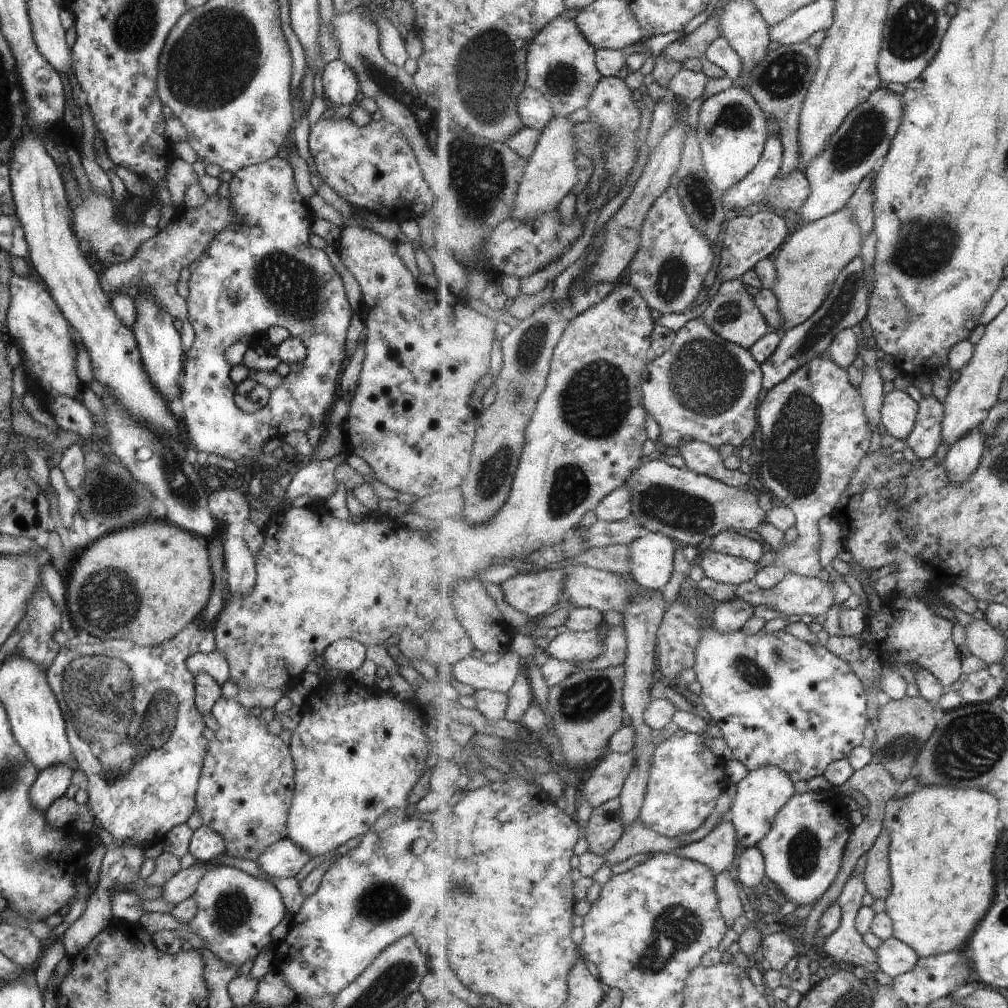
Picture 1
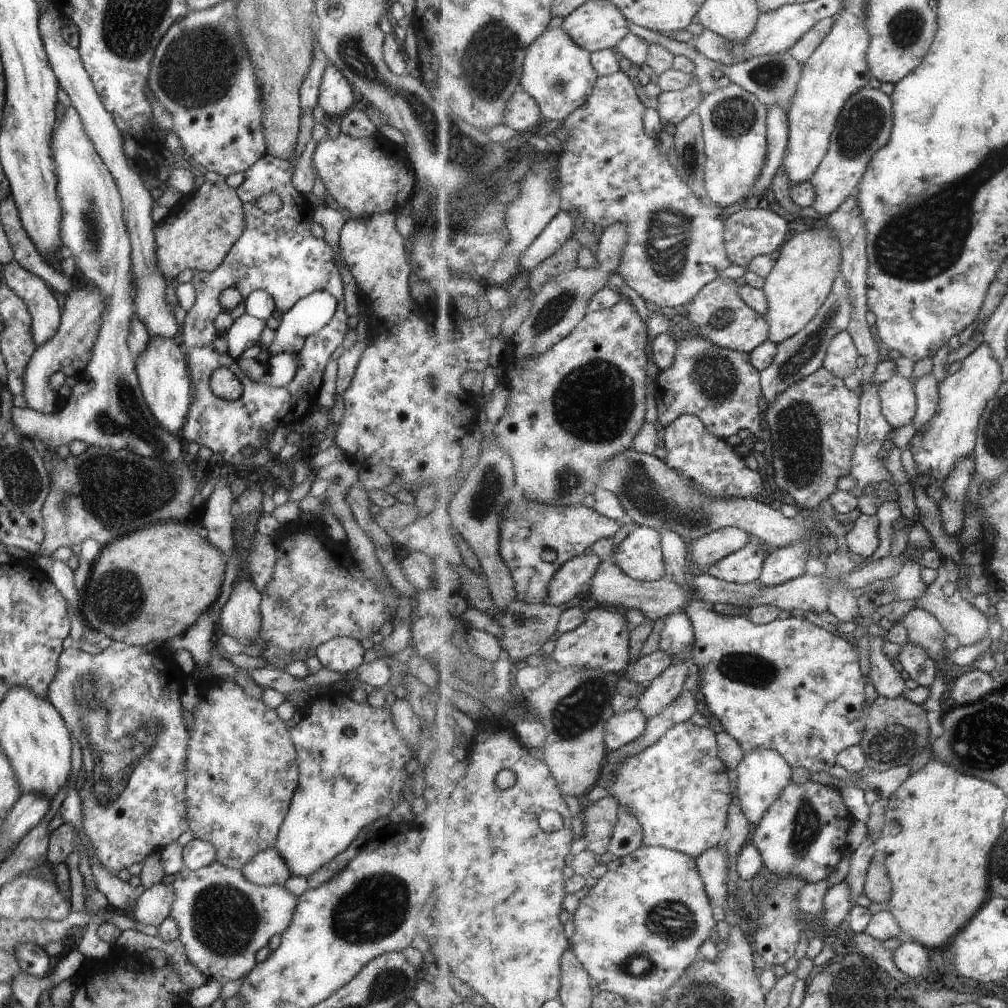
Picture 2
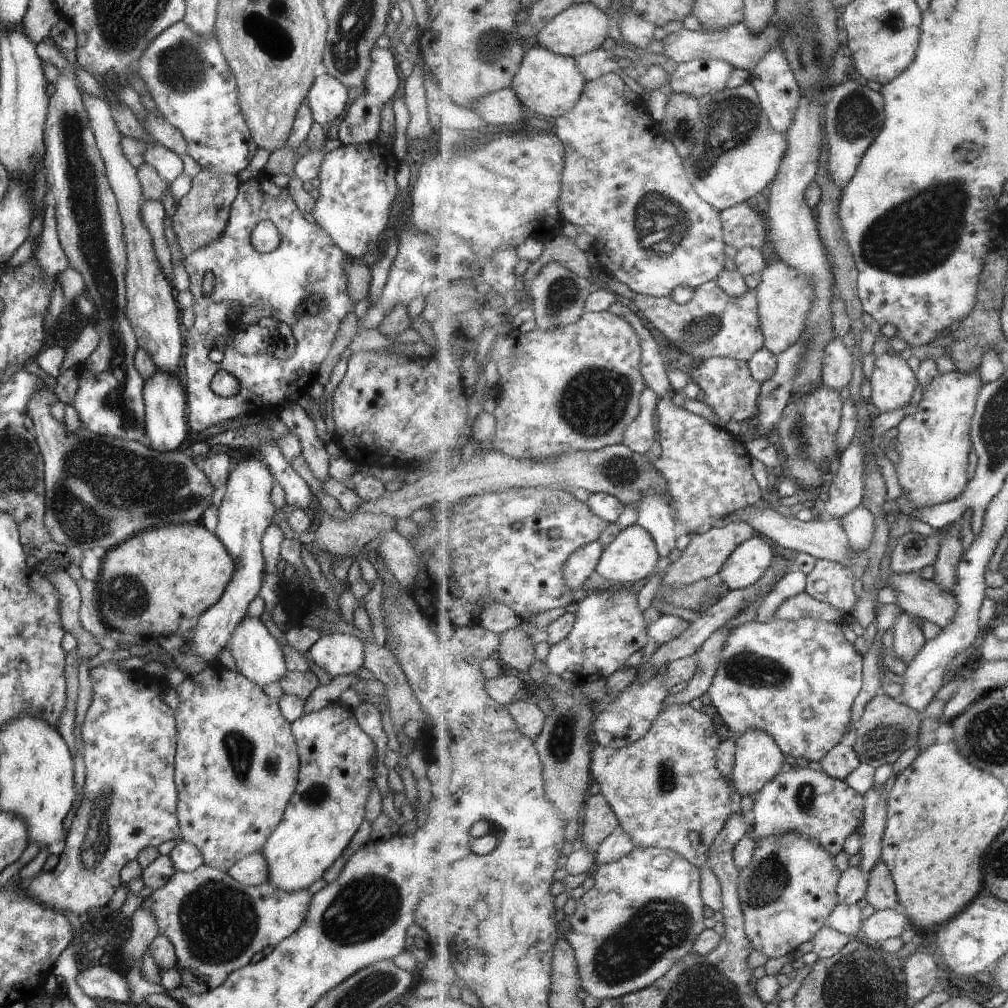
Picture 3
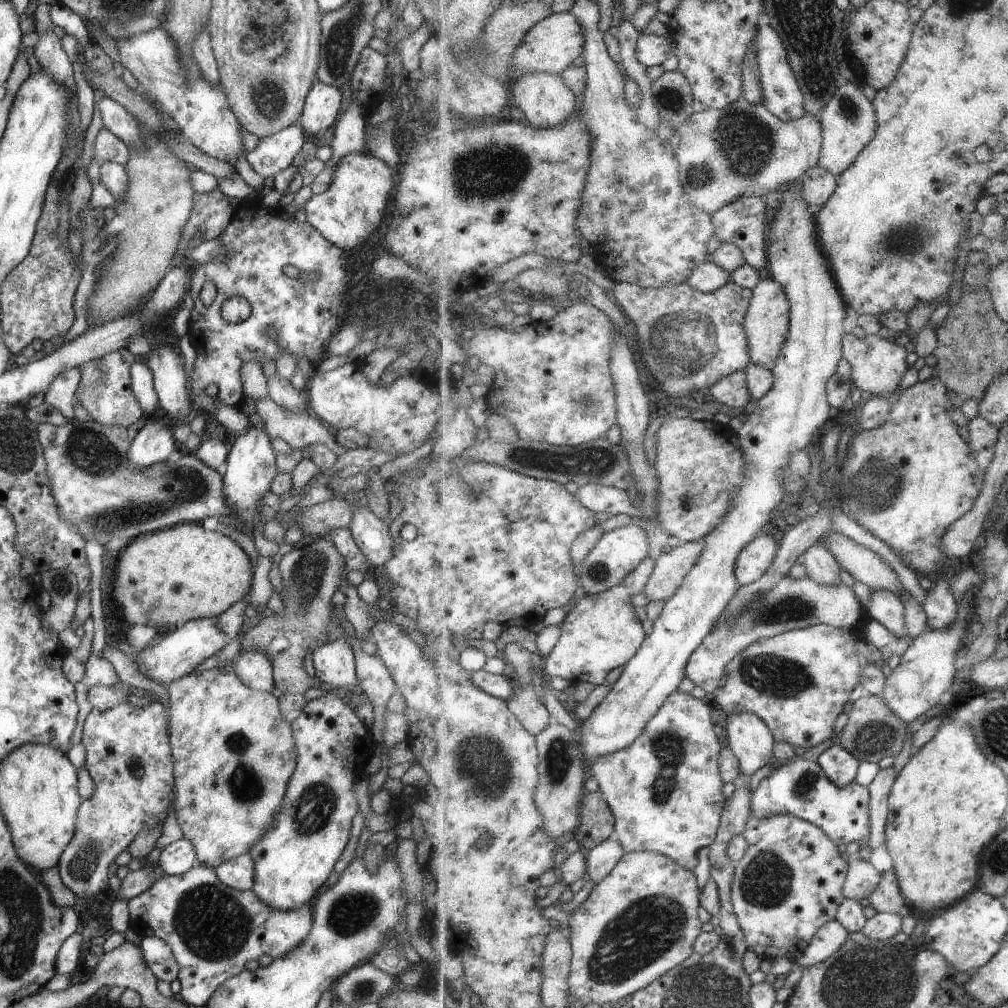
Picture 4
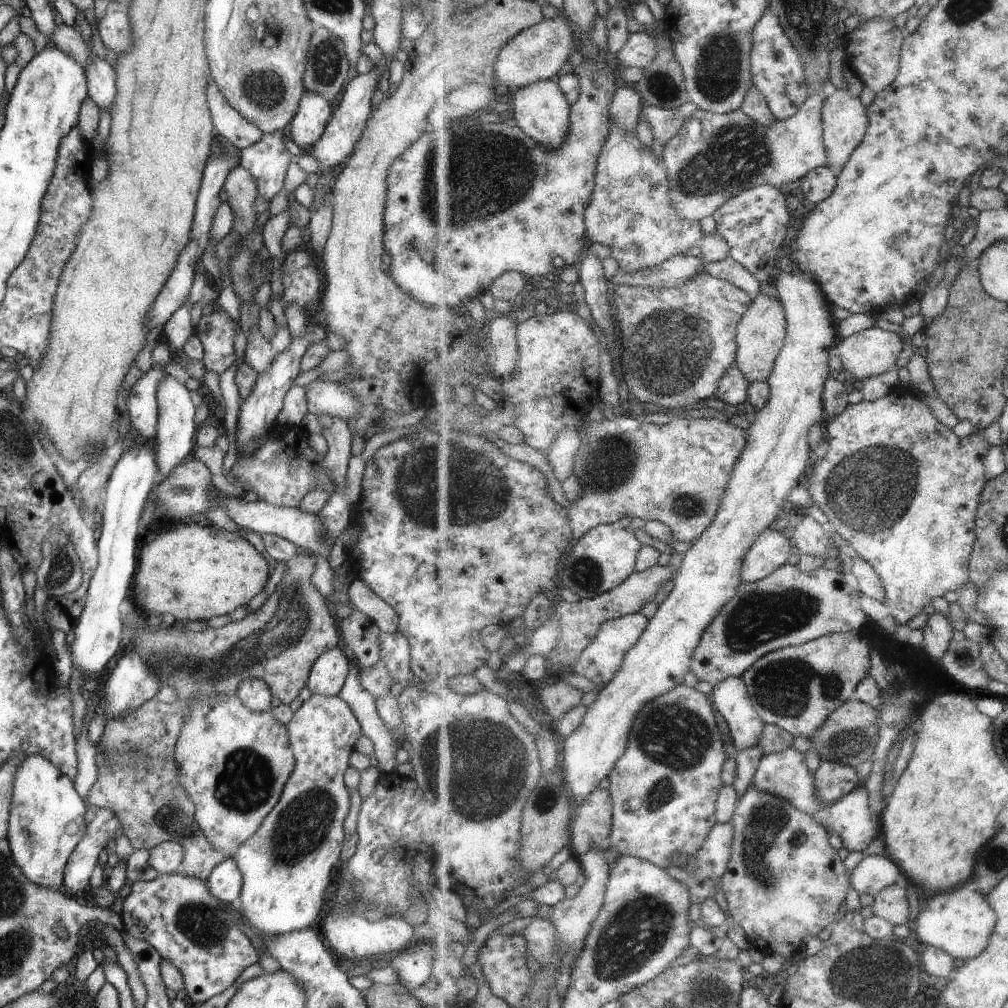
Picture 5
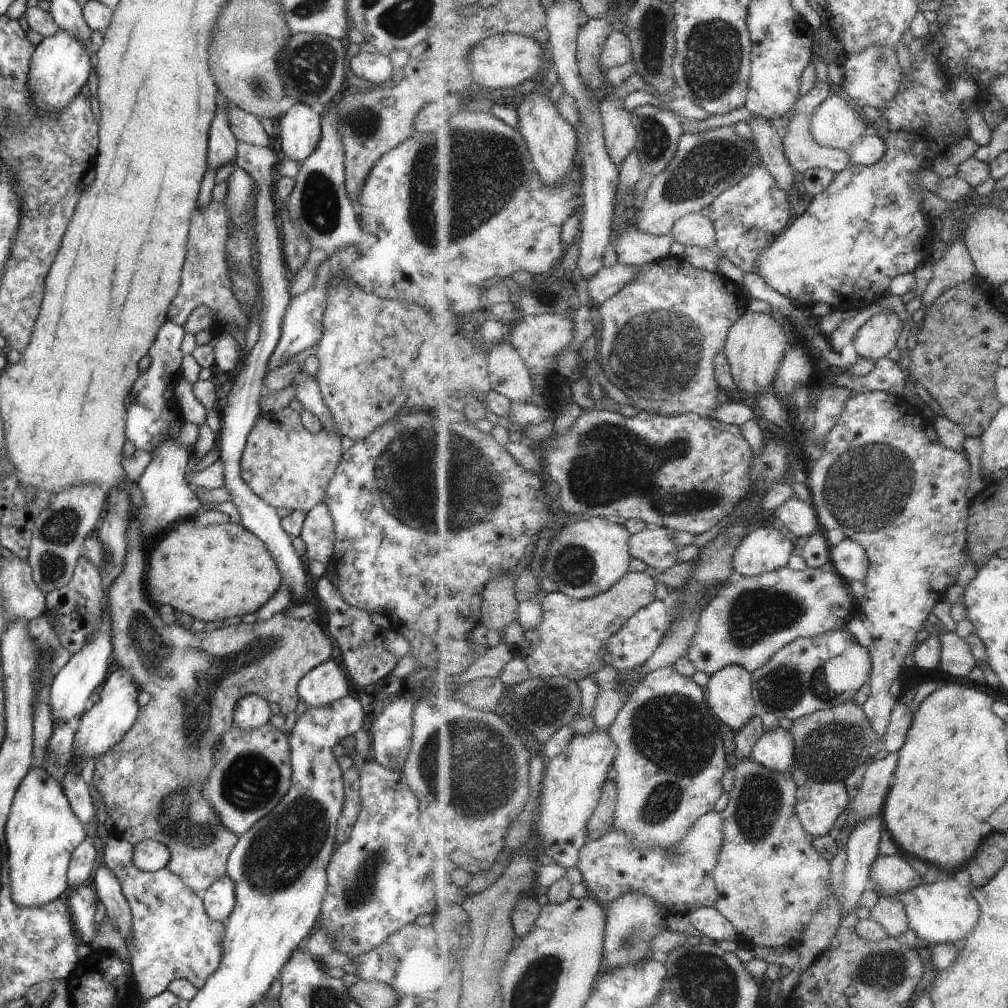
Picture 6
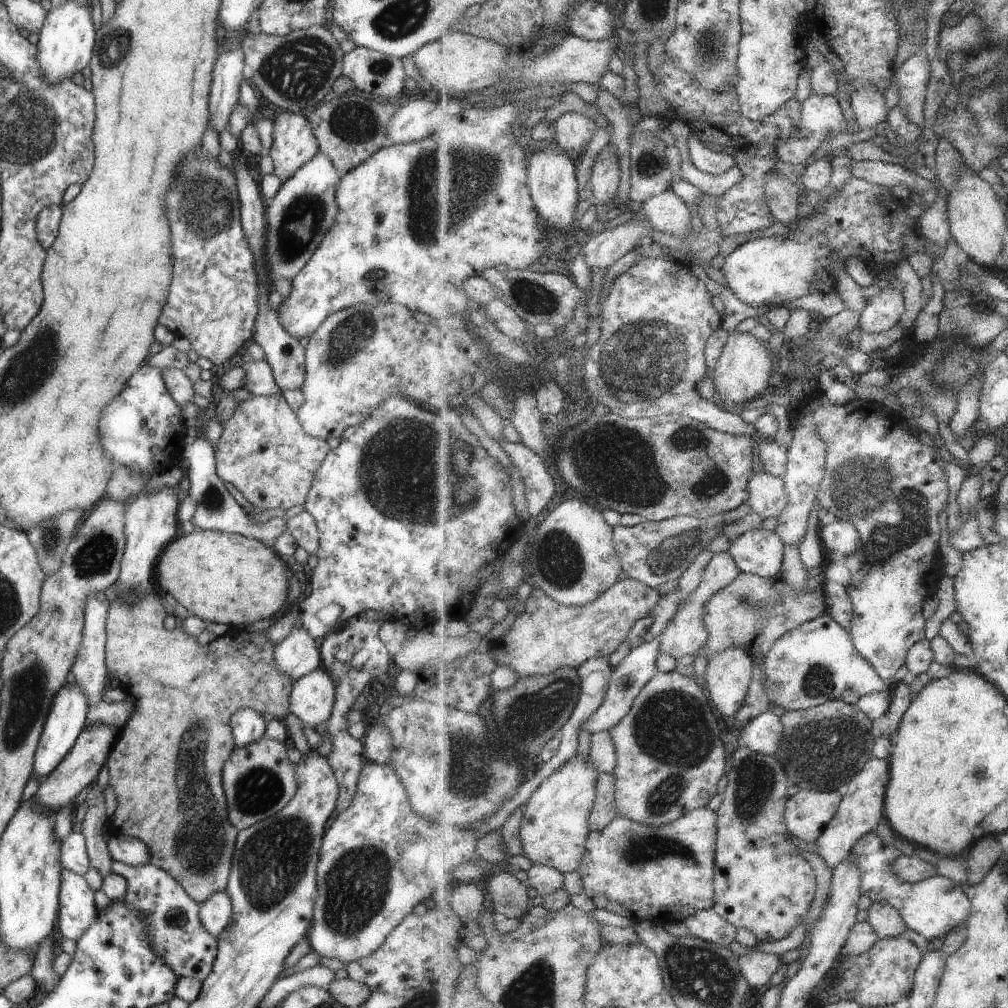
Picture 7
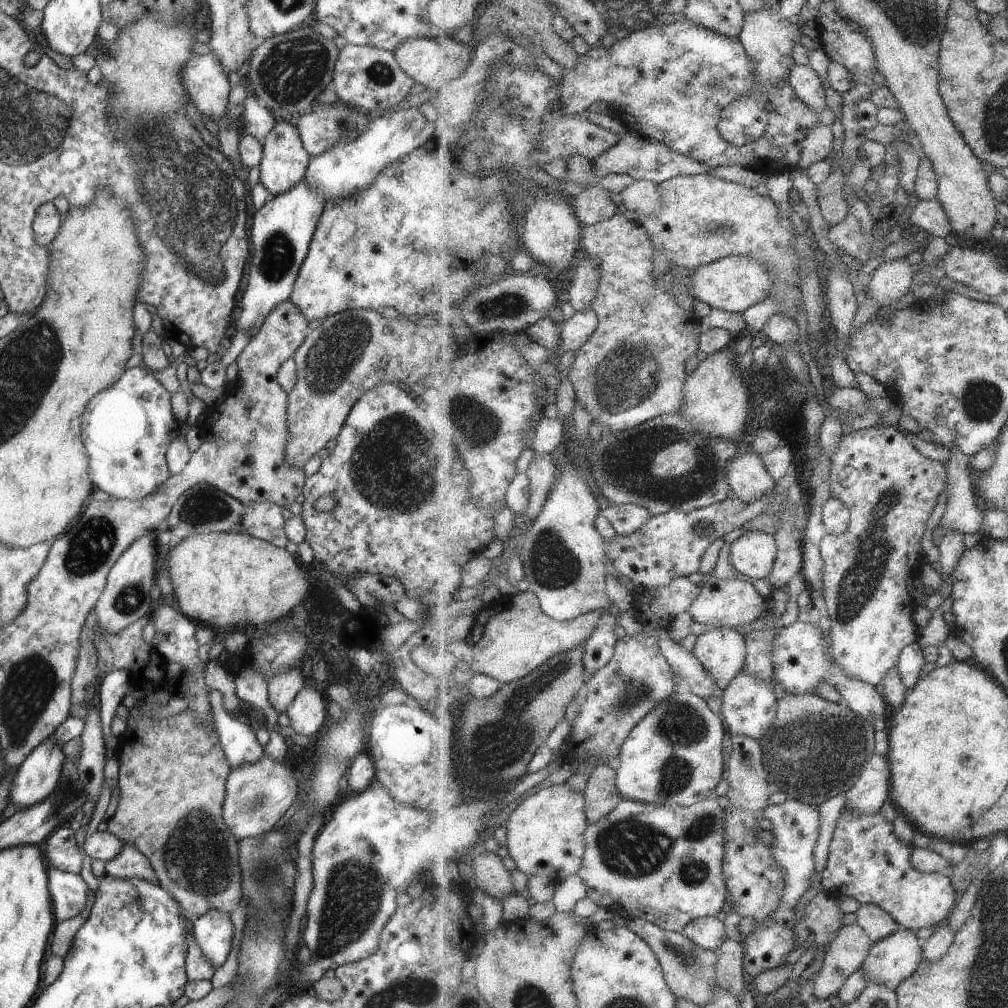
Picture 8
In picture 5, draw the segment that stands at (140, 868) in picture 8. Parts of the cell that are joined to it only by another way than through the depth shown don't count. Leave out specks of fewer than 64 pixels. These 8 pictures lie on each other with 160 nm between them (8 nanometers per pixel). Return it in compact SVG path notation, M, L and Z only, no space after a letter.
M177 872L170 875L160 874L151 881L133 882L122 901L119 916L125 931L135 938L147 941L161 958L169 961L170 965L182 974L187 1000L193 1004L202 1004L231 986L239 974L260 955L241 930L243 918L240 916L239 920L236 920L225 909L228 904L209 892L206 880Z

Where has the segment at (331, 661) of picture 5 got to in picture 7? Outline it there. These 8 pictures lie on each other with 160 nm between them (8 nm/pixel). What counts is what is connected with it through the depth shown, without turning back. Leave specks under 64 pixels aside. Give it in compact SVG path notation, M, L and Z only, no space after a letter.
M321 667L295 680L288 697L288 710L309 728L326 722L333 707L333 680Z

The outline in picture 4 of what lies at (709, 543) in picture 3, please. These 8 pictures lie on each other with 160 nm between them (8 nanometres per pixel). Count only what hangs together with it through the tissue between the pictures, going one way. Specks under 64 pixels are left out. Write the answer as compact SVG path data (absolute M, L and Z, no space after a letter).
M705 539L682 543L656 561L656 568L643 595L651 601L669 601L681 589L685 576L695 568L705 550Z

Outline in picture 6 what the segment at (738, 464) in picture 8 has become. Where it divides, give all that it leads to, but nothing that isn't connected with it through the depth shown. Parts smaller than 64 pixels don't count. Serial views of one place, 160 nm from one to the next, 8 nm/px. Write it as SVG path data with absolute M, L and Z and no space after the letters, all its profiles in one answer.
M797 496L781 504L775 511L783 522L784 529L793 537L809 538L825 527L814 508Z

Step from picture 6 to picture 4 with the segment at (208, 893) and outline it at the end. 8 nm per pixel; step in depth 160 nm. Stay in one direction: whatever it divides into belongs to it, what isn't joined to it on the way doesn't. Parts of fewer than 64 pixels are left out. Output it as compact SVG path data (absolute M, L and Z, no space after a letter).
M248 853L225 860L213 868L217 880L231 890L245 891L253 885L253 862Z

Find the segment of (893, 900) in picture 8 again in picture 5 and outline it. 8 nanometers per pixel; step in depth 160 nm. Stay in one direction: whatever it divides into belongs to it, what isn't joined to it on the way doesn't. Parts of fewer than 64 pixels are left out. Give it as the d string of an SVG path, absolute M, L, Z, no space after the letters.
M973 886L937 893L921 904L919 911L912 926L914 938L944 950L958 964L984 953L998 923L997 911L989 904L986 895Z

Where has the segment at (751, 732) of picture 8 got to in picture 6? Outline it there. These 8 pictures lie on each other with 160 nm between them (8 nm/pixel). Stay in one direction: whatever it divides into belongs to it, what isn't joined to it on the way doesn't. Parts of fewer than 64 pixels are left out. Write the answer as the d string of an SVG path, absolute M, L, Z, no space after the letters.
M780 726L769 730L756 742L751 758L769 770L792 773L796 768L796 738L791 730Z

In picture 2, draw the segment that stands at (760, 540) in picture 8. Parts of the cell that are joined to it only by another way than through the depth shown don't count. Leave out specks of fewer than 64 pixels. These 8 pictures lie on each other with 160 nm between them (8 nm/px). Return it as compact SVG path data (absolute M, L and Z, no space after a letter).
M748 544L723 561L710 566L708 573L725 582L746 585L760 580L766 558L759 546Z

